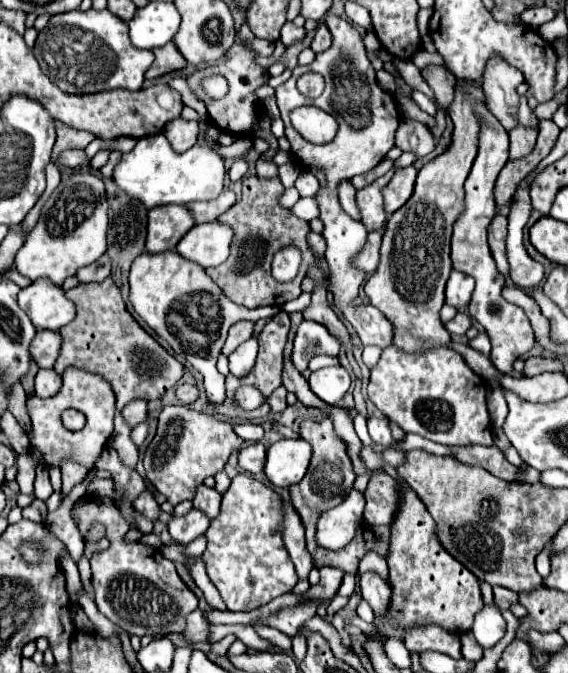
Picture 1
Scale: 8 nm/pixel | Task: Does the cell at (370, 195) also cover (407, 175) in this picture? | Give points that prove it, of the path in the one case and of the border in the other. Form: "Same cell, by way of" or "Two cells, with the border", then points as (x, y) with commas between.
Two cells, with the border (388, 215), (386, 213), (382, 191), (383, 188), (385, 188), (385, 186), (387, 186), (387, 184), (389, 184), (389, 182), (393, 179), (396, 169)

